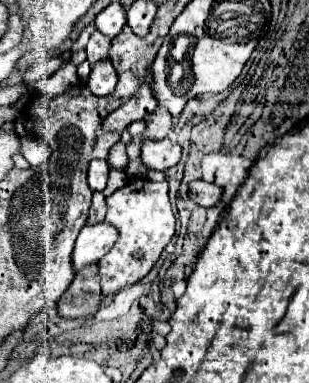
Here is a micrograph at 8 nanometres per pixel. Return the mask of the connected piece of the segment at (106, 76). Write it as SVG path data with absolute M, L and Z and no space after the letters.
M109 60L101 62L101 66L93 66L91 68L87 86L89 86L89 90L95 96L107 96L107 94L111 94L115 90L115 86L117 86L117 74L115 74L115 68L111 66Z

